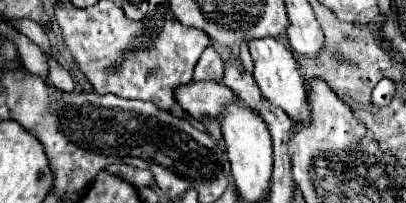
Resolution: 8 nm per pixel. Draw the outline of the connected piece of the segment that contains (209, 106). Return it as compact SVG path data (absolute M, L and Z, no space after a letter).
M183 84L175 92L179 106L193 118L203 120L203 118L221 118L223 106L235 102L235 94L225 86L225 84Z

